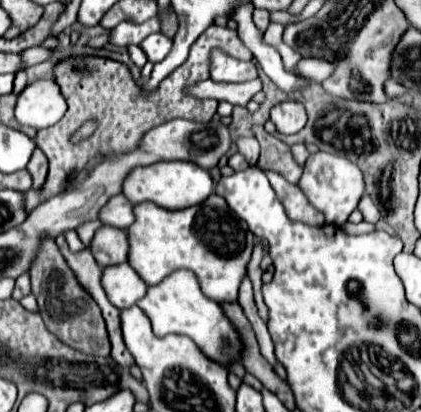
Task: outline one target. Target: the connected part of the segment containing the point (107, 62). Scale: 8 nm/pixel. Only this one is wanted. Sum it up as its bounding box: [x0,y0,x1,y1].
[26,25,254,211]

